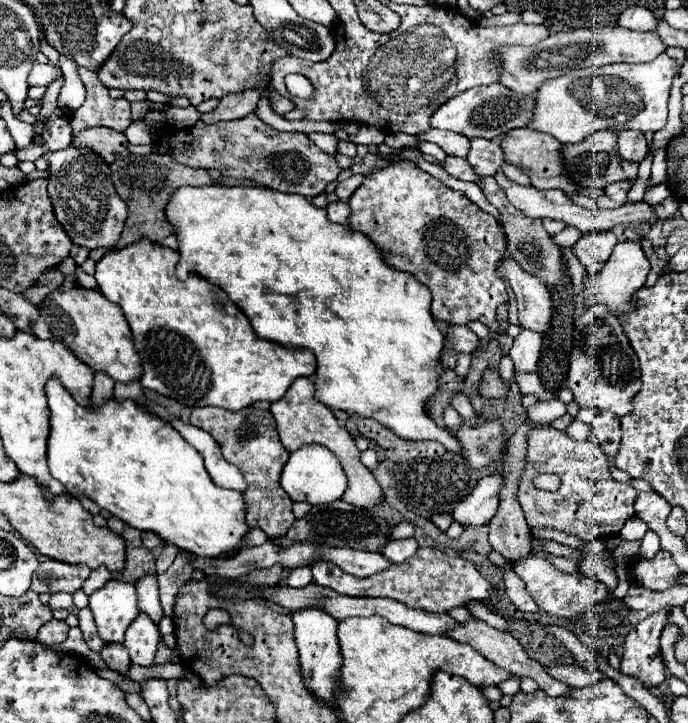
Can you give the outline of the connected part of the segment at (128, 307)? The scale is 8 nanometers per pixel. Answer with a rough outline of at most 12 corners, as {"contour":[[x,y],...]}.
{"contour":[[148,239],[96,263],[144,389],[274,403],[316,373]]}

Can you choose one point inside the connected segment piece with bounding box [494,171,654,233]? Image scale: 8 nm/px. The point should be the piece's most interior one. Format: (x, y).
(555, 204)

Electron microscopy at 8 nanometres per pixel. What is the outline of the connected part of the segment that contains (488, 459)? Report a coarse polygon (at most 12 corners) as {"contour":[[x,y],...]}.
{"contour":[[500,421],[450,433],[474,469],[506,453]]}

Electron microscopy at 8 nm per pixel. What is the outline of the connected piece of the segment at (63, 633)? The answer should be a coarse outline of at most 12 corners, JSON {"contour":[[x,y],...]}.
{"contour":[[64,621],[46,623],[36,641],[62,643],[68,637]]}

